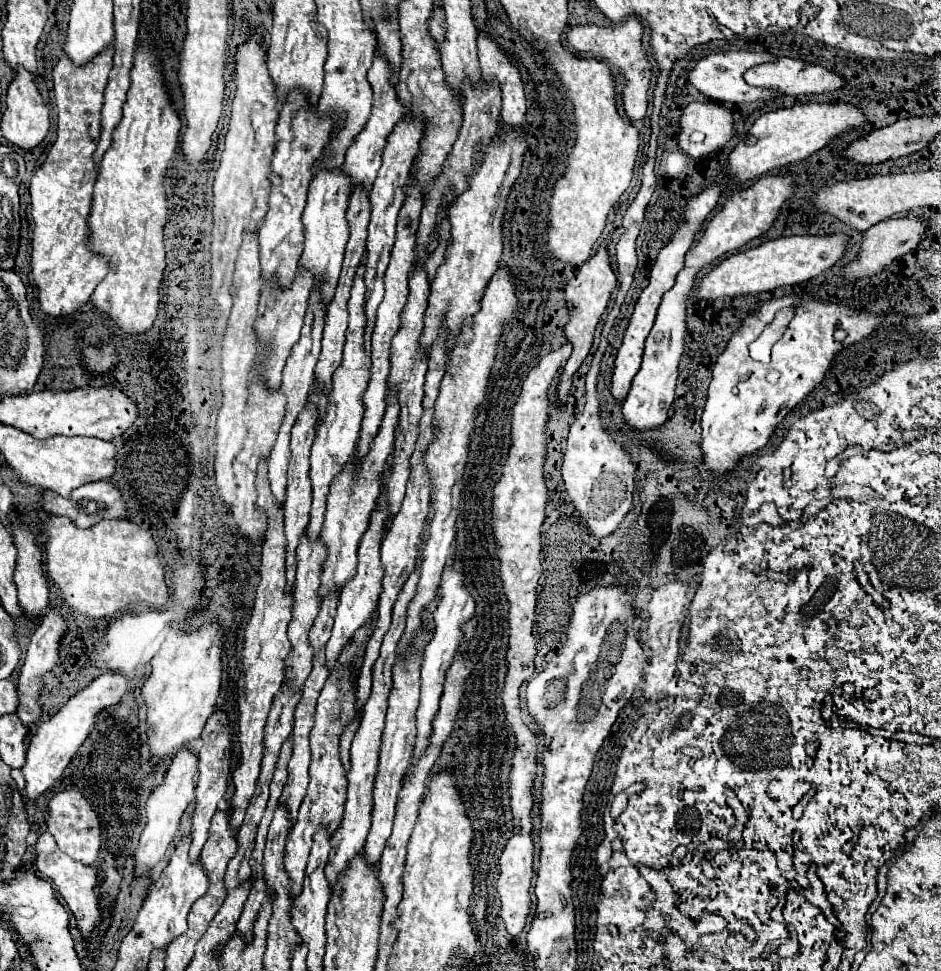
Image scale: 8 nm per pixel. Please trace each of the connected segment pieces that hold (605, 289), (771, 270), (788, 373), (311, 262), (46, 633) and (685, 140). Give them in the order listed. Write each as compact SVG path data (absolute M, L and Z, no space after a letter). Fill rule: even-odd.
M600 247L600 249L596 251L596 255L590 257L590 259L578 269L578 273L568 281L568 285L566 285L566 289L564 289L566 307L568 307L568 313L570 313L570 321L564 325L564 335L566 335L566 341L572 345L572 355L568 357L566 365L562 367L560 383L558 383L558 387L556 387L556 405L558 405L560 409L564 409L568 397L570 397L574 373L580 369L582 361L584 361L586 355L590 353L594 329L596 329L602 313L606 311L606 305L608 305L608 299L610 299L610 291L614 289L614 285L616 285L616 275L614 275L614 271L612 271L612 267L610 267L606 247Z
M792 235L764 241L758 247L738 251L726 259L722 259L708 275L700 279L696 285L696 299L722 299L722 297L738 297L738 295L756 295L764 291L774 291L782 285L796 285L808 281L828 267L832 267L844 253L846 247L844 235Z
M780 297L768 303L762 303L758 313L746 317L742 327L732 335L724 353L718 357L712 369L712 381L708 387L708 399L702 413L702 463L714 475L732 473L746 455L762 449L776 425L784 419L778 417L782 409L792 409L804 397L808 397L826 377L832 367L836 353L842 349L842 343L834 339L836 323L850 323L846 331L854 331L858 327L872 327L870 323L878 323L876 315L854 313L844 305L820 303L818 299L802 299L802 297ZM782 307L796 307L796 315L786 327L782 339L774 345L772 361L758 363L750 357L748 345L760 335L760 331L772 323L776 311Z
M336 169L336 173L318 173L310 181L308 189L308 201L302 213L302 225L304 225L304 249L298 261L298 267L312 271L314 275L314 291L320 295L320 305L326 309L334 297L334 289L338 285L340 265L344 259L344 247L348 241L348 225L346 225L346 207L350 199L348 191L348 179L342 177Z
M50 611L46 615L46 619L42 619L36 633L32 635L24 665L20 669L18 687L16 687L16 691L18 691L18 709L16 709L16 713L18 713L18 717L24 725L34 725L42 717L42 705L38 703L38 699L40 699L40 693L42 693L42 687L44 687L44 675L50 671L50 667L54 667L58 663L58 649L60 649L60 639L62 639L64 633L66 633L66 623L64 623L62 615L58 611Z
M690 103L680 115L678 149L694 159L722 149L732 137L732 115L718 103Z

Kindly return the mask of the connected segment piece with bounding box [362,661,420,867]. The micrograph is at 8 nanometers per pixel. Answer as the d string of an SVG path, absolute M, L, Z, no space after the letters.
M420 661L412 665L412 669L400 669L400 665L394 665L394 687L390 693L390 705L386 713L386 729L382 733L382 745L380 745L380 757L378 757L378 771L374 779L374 807L372 807L372 827L364 845L364 861L370 867L376 867L384 845L392 833L392 821L396 813L396 801L398 801L398 791L402 789L402 777L404 769L408 767L408 757L412 755L412 745L416 739L416 705L420 697Z

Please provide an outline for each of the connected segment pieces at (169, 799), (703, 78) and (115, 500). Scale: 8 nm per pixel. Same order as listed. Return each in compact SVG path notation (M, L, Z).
M184 747L180 751L180 755L176 753L176 757L172 759L172 763L170 763L170 767L168 767L168 771L164 775L162 785L150 795L150 799L146 803L148 821L146 821L144 831L140 833L138 847L136 847L136 853L134 853L134 877L136 879L146 877L166 857L166 851L168 851L168 847L170 847L170 843L174 839L174 833L178 831L180 817L184 815L186 807L194 799L196 777L198 777L198 757L190 749Z
M726 51L726 53L712 53L706 55L702 59L696 61L694 69L688 71L688 81L706 97L714 99L714 101L724 101L724 103L746 103L746 101L758 101L758 99L770 99L776 97L778 93L772 93L768 89L756 89L750 87L744 81L744 73L746 69L750 69L750 65L760 65L764 61L772 61L770 53L750 53L750 51Z
M110 481L86 483L74 489L68 499L44 491L42 509L52 515L66 515L76 527L90 527L102 519L122 519L126 513L124 499Z

